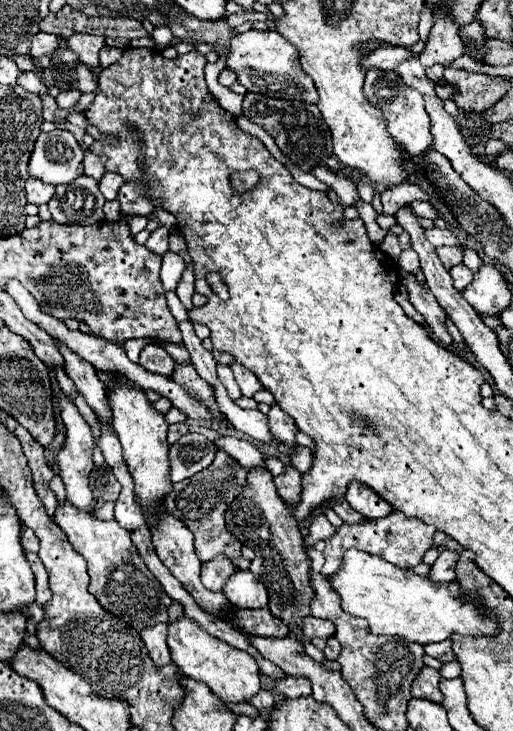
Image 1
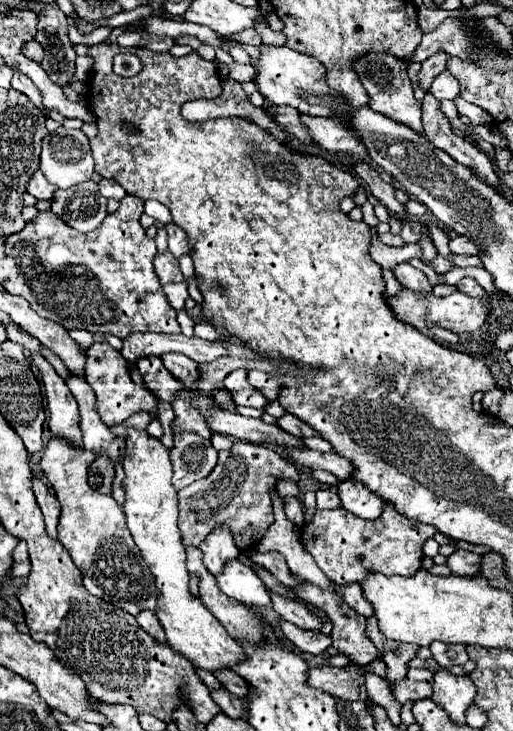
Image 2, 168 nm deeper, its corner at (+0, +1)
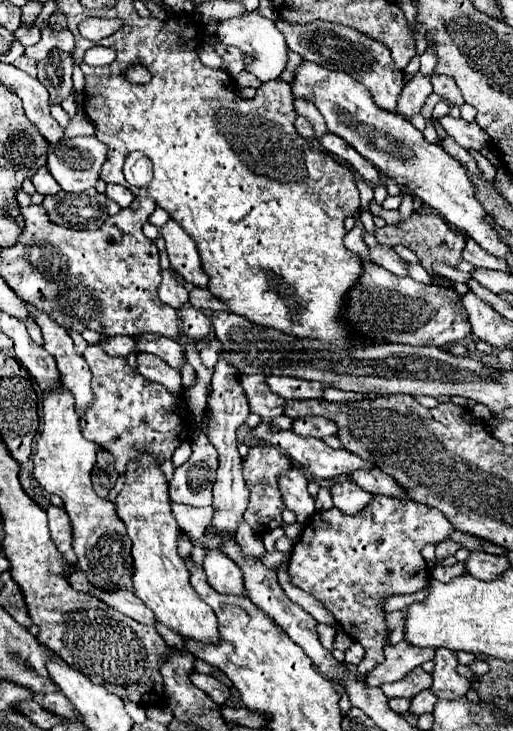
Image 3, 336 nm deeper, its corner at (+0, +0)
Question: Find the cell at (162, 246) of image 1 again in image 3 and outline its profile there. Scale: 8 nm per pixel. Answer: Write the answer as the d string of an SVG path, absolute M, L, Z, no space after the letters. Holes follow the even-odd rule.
M162 270L162 284L158 288L160 300L172 308L182 308L184 304L188 304L188 292L186 288L174 278L172 270Z

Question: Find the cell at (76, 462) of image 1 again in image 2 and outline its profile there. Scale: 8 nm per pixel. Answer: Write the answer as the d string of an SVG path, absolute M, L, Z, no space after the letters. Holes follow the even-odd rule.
M32 353L32 361L36 363L40 379L44 383L44 393L46 393L48 411L50 411L48 425L52 435L80 449L82 431L80 431L80 417L78 417L80 413L76 407L76 399L72 399L72 393L68 391L66 381L56 375L54 367L40 353Z

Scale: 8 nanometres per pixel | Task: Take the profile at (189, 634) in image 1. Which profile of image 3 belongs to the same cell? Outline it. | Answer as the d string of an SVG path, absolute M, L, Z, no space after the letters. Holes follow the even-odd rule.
M152 456L132 460L126 468L126 484L114 500L116 514L126 524L126 532L132 540L134 594L156 614L162 624L176 630L178 634L206 644L216 642L220 638L216 616L212 614L212 608L196 596L196 590L188 580L188 568L178 556L176 538L180 528L170 510L166 478L156 464L158 462Z

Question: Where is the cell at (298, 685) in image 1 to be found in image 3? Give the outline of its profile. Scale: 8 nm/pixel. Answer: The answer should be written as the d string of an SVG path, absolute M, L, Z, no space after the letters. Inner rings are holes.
M402 640L400 644L388 644L386 646L386 660L376 666L364 682L368 686L380 686L384 682L402 680L410 670L420 666L426 660L434 658L434 648L416 648L414 644L408 644Z

